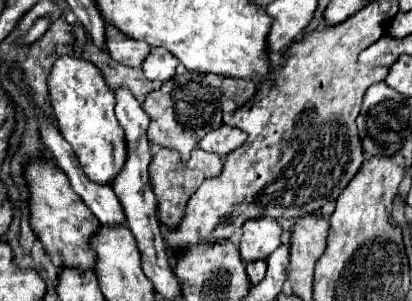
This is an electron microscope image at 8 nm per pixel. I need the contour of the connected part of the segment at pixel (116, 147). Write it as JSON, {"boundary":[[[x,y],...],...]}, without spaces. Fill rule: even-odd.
{"boundary":[[[58,58],[50,76],[50,102],[58,120],[58,130],[72,146],[84,174],[94,184],[112,184],[126,162],[126,138],[114,114],[114,92],[106,86],[100,70],[82,58]]]}

